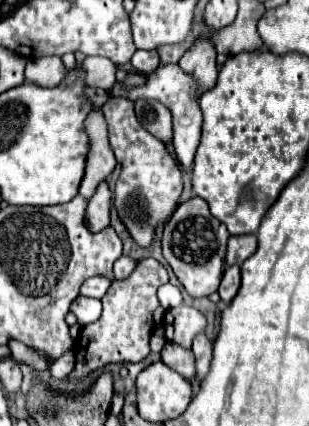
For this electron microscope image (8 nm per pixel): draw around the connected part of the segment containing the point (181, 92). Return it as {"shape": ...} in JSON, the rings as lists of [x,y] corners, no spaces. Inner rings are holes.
{"shape":[[[177,64],[159,66],[155,72],[151,72],[151,76],[147,76],[147,82],[143,86],[133,88],[127,94],[123,94],[129,100],[155,98],[173,112],[173,146],[175,146],[177,162],[181,164],[185,172],[191,172],[193,158],[195,158],[195,152],[201,140],[201,110],[193,94],[195,94],[195,80],[189,74],[185,74]]]}

